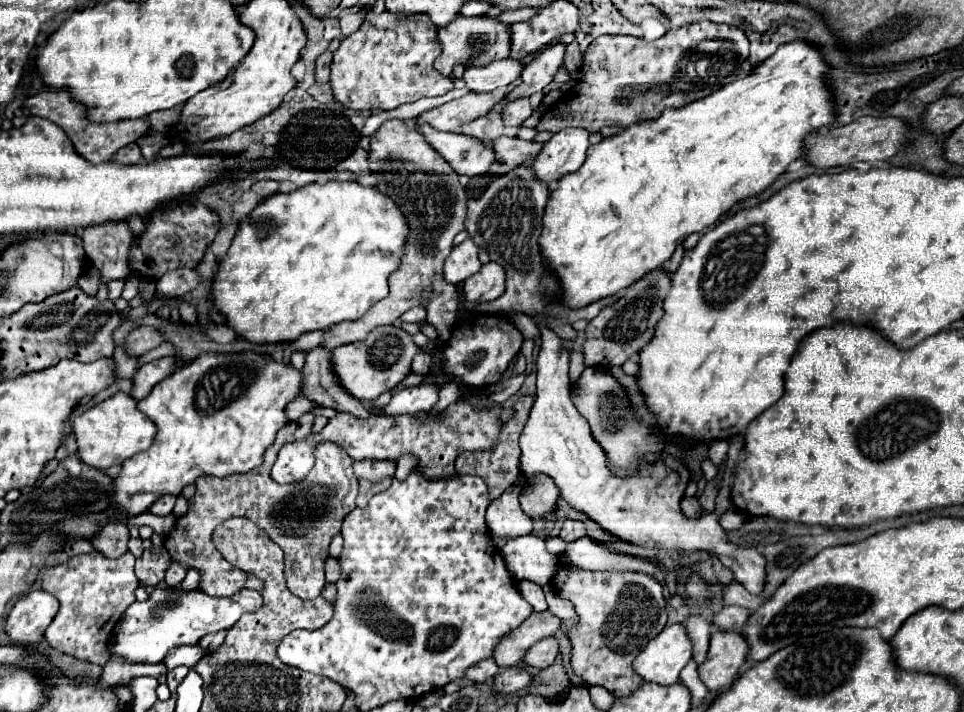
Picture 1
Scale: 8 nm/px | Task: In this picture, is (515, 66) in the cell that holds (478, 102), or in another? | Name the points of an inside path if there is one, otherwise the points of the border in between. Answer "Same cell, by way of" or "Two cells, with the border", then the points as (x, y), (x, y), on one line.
Two cells, with the border (471, 92), (489, 93), (494, 89), (504, 88), (505, 86), (512, 84)

